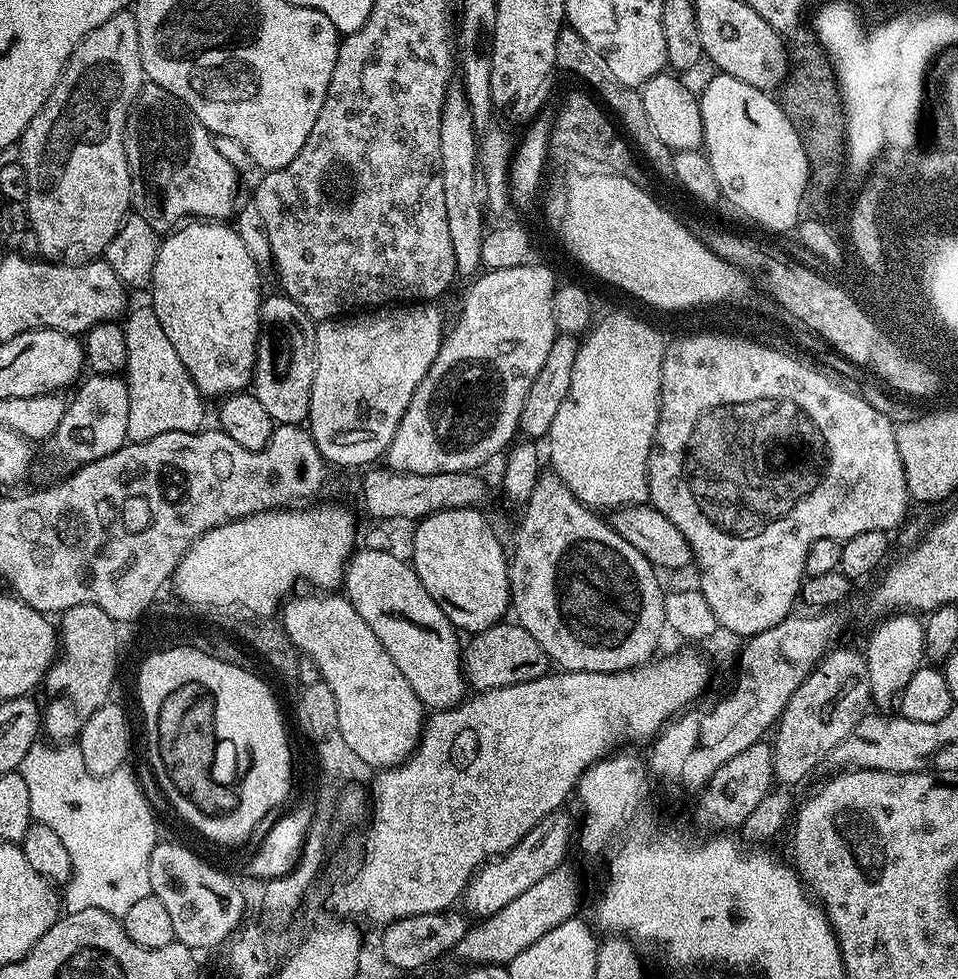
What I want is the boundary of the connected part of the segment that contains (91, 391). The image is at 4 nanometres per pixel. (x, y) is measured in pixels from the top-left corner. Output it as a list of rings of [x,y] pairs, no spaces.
[[[92,374],[88,378],[75,389],[76,397],[67,401],[62,422],[58,422],[50,441],[53,454],[60,459],[62,467],[68,468],[64,470],[75,470],[98,458],[106,458],[123,448],[128,439],[126,421],[129,419],[130,394],[127,379],[120,374]]]

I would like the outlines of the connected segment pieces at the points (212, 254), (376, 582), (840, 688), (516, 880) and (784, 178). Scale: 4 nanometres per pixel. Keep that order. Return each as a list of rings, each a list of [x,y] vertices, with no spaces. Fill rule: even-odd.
[[[196,218],[181,223],[161,239],[150,285],[150,305],[204,398],[231,396],[251,385],[252,371],[256,369],[256,343],[260,337],[260,276],[262,269],[250,258],[231,223]]]
[[[365,547],[353,551],[344,572],[343,591],[354,610],[362,614],[362,622],[374,630],[386,654],[394,658],[394,666],[410,682],[410,690],[418,694],[425,709],[455,708],[466,696],[461,637],[450,618],[442,614],[442,606],[426,594],[426,586],[422,586],[411,563],[399,560],[394,553]]]
[[[838,648],[831,649],[813,668],[777,720],[772,738],[772,766],[773,781],[781,787],[793,788],[800,783],[869,713],[872,703],[868,663],[861,651]]]
[[[561,810],[542,818],[509,852],[488,861],[480,871],[472,875],[472,881],[464,890],[462,904],[465,904],[463,907],[473,917],[485,918],[494,915],[507,903],[513,902],[520,894],[525,893],[534,882],[541,881],[555,867],[565,863],[564,855],[568,852],[568,843],[571,840],[573,843],[574,840],[574,820],[572,824],[566,813],[567,811]]]
[[[713,77],[698,99],[704,127],[702,148],[714,166],[720,195],[773,234],[787,233],[796,212],[796,196],[800,196],[809,171],[801,129],[784,113],[781,101],[771,100],[768,92],[746,86],[738,78]]]

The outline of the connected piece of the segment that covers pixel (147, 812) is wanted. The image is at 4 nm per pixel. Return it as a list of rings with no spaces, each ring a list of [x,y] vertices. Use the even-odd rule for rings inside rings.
[[[37,742],[26,758],[22,758],[18,771],[26,778],[26,786],[30,789],[33,821],[50,826],[50,830],[62,838],[62,846],[70,857],[72,876],[62,892],[62,906],[67,913],[100,909],[122,918],[139,899],[151,895],[149,866],[150,854],[158,843],[156,816],[128,766],[121,766],[105,776],[95,776],[86,770],[86,762],[82,762],[79,743],[60,742],[53,746]]]

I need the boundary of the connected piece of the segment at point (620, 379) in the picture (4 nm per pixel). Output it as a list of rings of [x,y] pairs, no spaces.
[[[612,312],[599,324],[600,321],[583,337],[578,354],[574,358],[574,378],[570,378],[570,394],[566,394],[566,402],[562,402],[562,406],[558,409],[558,414],[554,417],[554,422],[548,431],[546,437],[548,452],[546,448],[546,456],[547,459],[548,456],[552,459],[553,468],[551,469],[555,472],[555,475],[560,477],[560,481],[576,495],[581,504],[586,504],[593,510],[601,510],[600,508],[615,510],[629,506],[640,506],[648,500],[648,459],[652,453],[652,446],[656,443],[656,427],[660,417],[662,364],[666,339],[664,340],[663,334],[654,327],[639,320],[636,316],[631,316],[628,312]]]

